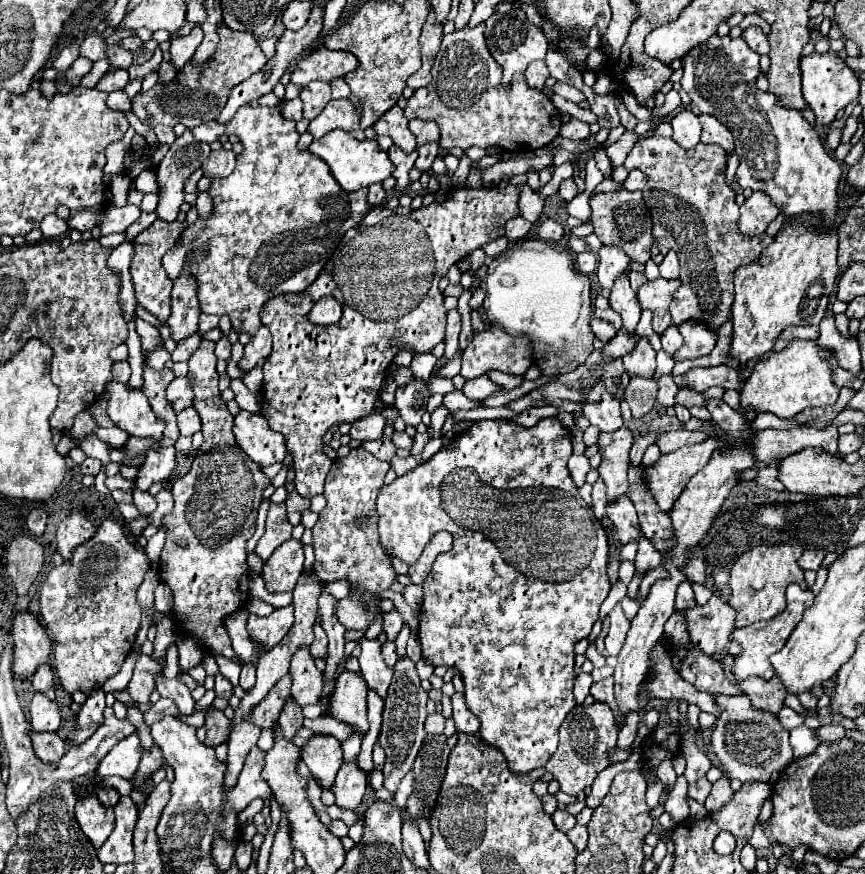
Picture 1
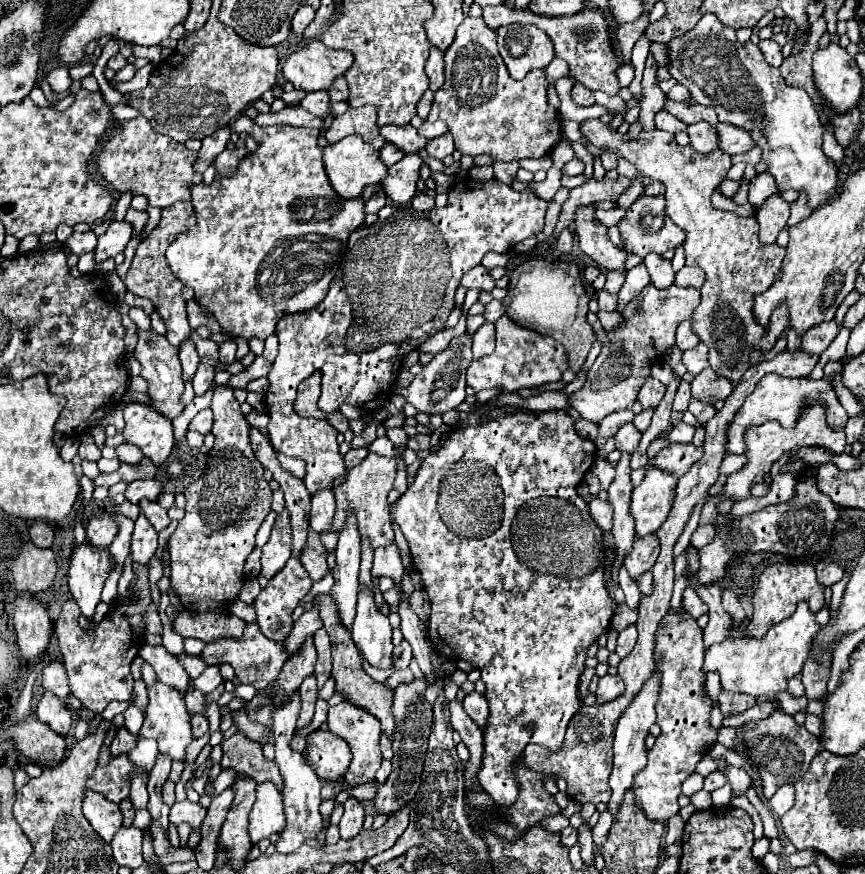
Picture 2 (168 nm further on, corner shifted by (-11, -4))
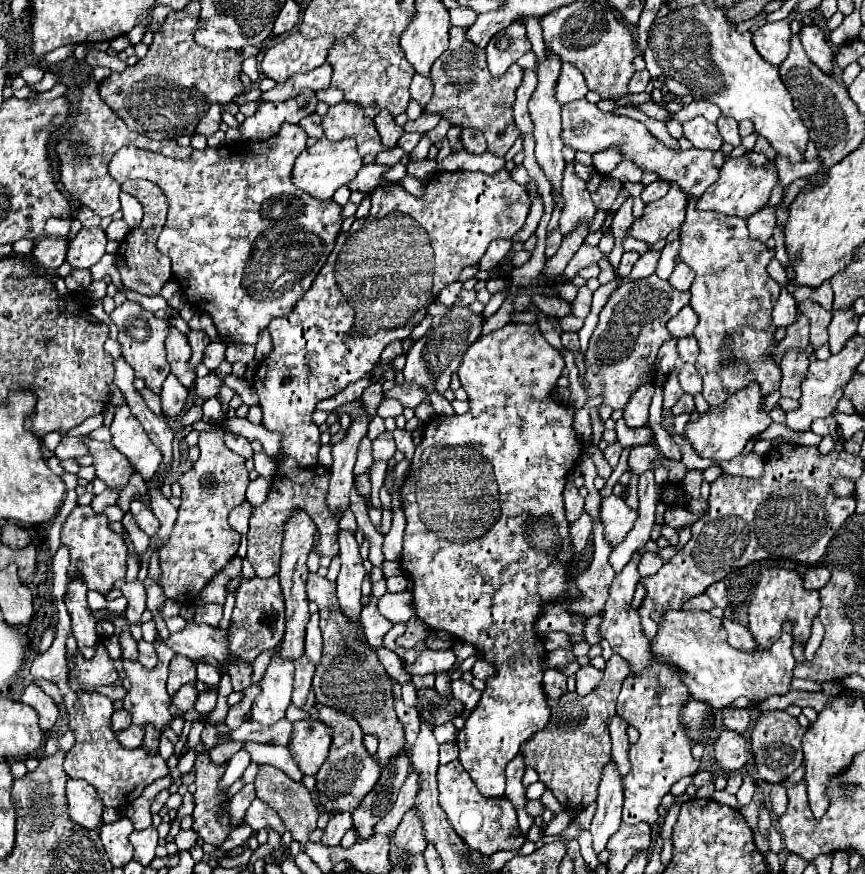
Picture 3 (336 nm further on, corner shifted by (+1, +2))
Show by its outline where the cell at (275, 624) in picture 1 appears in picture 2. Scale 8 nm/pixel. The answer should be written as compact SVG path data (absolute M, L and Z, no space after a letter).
M257 623L247 625L245 635L241 639L221 639L215 643L207 643L201 659L207 665L217 665L217 663L229 663L235 669L235 675L239 677L241 683L249 683L253 685L257 691L265 689L271 681L275 681L275 673L279 673L279 669L283 667L283 661L287 661L287 651L285 651L285 641L273 641L269 637L265 637L259 629Z

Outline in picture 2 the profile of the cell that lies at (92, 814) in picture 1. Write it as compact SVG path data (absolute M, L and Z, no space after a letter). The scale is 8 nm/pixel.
M87 789L87 795L83 799L83 813L85 813L87 821L91 823L91 827L107 843L121 829L123 815L119 811L119 805L107 801L107 797L103 797L101 793L95 793L95 791L89 791Z

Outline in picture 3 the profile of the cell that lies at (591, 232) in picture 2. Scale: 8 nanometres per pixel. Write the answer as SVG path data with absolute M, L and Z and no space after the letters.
M573 163L565 165L563 171L563 187L561 187L561 197L565 201L561 221L559 221L559 231L563 235L571 233L581 219L587 219L589 223L595 217L595 205L591 201L591 193L587 191L587 185L583 179L577 177Z

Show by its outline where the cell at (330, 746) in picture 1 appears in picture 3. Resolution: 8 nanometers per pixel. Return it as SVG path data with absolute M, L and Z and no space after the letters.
M303 719L293 723L289 751L303 775L315 775L327 759L331 745L331 729L319 719Z

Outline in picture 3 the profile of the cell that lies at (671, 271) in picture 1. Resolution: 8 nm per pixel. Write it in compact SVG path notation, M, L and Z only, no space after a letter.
M679 263L679 265L675 267L675 271L673 271L673 275L669 277L669 283L671 283L675 289L679 289L679 291L689 291L689 287L691 287L691 283L693 283L693 277L695 277L695 273L693 273L685 263Z

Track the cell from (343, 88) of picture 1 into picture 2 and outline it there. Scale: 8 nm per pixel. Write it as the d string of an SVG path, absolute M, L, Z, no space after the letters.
M337 77L335 83L331 85L329 93L331 93L331 101L347 101L347 99L349 99L347 79L345 79L345 77Z

